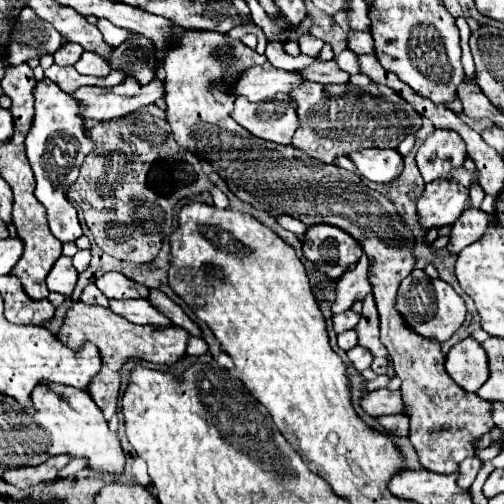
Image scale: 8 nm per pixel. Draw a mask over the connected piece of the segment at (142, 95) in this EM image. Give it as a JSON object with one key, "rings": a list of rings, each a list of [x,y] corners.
{"rings":[[[126,77],[120,85],[110,87],[110,89],[106,89],[106,87],[78,87],[70,95],[82,105],[82,117],[96,119],[96,121],[110,121],[130,115],[140,107],[154,105],[158,99],[164,99],[164,85],[166,85],[166,81],[162,81],[158,77],[154,77],[148,85],[140,85],[138,81],[134,81],[134,77]]]}

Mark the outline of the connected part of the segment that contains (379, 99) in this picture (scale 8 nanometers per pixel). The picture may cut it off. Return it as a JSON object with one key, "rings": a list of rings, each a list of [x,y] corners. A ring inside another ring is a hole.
{"rings":[[[306,83],[294,89],[294,103],[298,105],[298,117],[308,129],[298,129],[292,137],[292,145],[306,151],[310,157],[332,163],[338,155],[346,155],[356,149],[380,147],[396,149],[406,135],[416,133],[422,127],[422,117],[408,105],[394,89],[386,85],[320,85]]]}

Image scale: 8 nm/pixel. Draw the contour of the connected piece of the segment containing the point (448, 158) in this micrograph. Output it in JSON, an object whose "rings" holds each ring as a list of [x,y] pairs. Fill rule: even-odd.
{"rings":[[[436,129],[416,153],[416,165],[426,183],[452,179],[452,169],[462,167],[466,159],[466,143],[456,131]]]}

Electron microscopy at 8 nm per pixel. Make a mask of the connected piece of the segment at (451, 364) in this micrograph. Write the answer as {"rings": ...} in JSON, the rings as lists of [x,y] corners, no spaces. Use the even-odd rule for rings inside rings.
{"rings":[[[466,337],[454,345],[446,355],[446,371],[464,391],[476,393],[490,375],[482,343],[474,337]]]}

